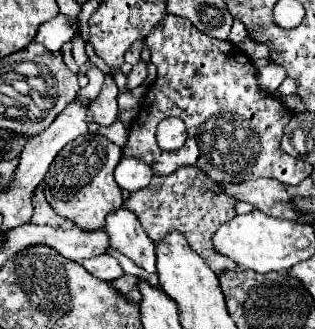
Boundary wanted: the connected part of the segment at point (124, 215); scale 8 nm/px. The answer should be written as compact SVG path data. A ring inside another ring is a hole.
M119 208L117 212L107 216L105 228L103 228L109 236L111 248L123 252L125 256L129 256L137 266L141 266L147 272L155 272L155 244L153 240L145 234L143 226L139 224L137 216L127 210L127 208Z

